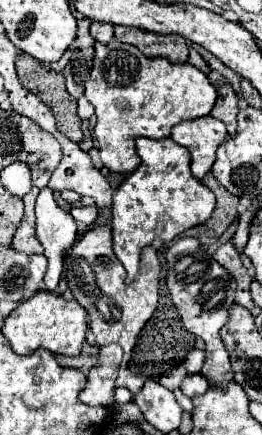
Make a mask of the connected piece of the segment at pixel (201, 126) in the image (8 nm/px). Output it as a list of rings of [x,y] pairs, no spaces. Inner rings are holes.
[[[207,115],[175,125],[171,139],[189,149],[191,173],[197,179],[203,179],[215,163],[217,147],[227,139],[227,129],[223,121]]]

